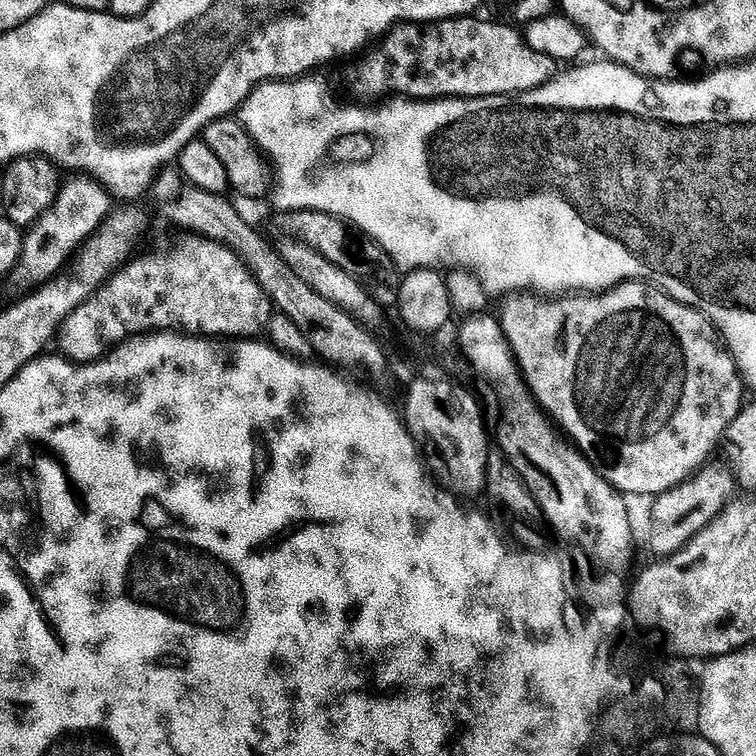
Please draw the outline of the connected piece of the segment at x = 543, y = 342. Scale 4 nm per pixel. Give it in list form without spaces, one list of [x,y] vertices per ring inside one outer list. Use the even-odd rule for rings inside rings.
[[[643,282],[617,284],[615,288],[607,289],[599,294],[576,294],[571,298],[548,298],[545,299],[548,300],[545,304],[540,301],[543,300],[540,298],[514,298],[511,300],[514,301],[505,308],[502,323],[506,338],[516,356],[516,362],[519,364],[521,372],[524,373],[524,383],[528,385],[529,392],[532,393],[541,409],[565,433],[568,431],[572,435],[571,443],[596,469],[599,476],[621,494],[627,494],[629,497],[655,498],[663,492],[670,491],[671,488],[678,487],[682,481],[691,480],[701,468],[709,463],[708,455],[715,450],[719,440],[721,443],[725,439],[730,422],[734,422],[734,418],[740,413],[741,408],[745,407],[746,385],[740,379],[738,366],[728,349],[724,347],[720,333],[699,310],[678,302],[660,289],[652,287],[651,284]]]

